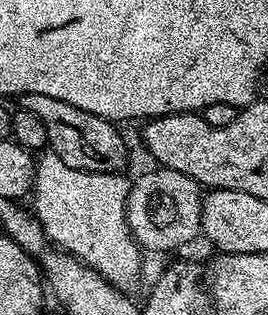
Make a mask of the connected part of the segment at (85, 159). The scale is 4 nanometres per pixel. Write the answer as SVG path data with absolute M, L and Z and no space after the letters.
M30 93L19 96L19 106L25 111L34 113L42 121L42 126L46 129L48 147L62 157L70 169L82 169L83 171L93 171L94 173L120 173L125 170L128 163L128 147L124 144L124 139L120 136L120 131L115 122L111 119L103 119L94 113L86 113L86 109L78 109L76 103L70 101L58 101L58 97L46 97L46 93Z

